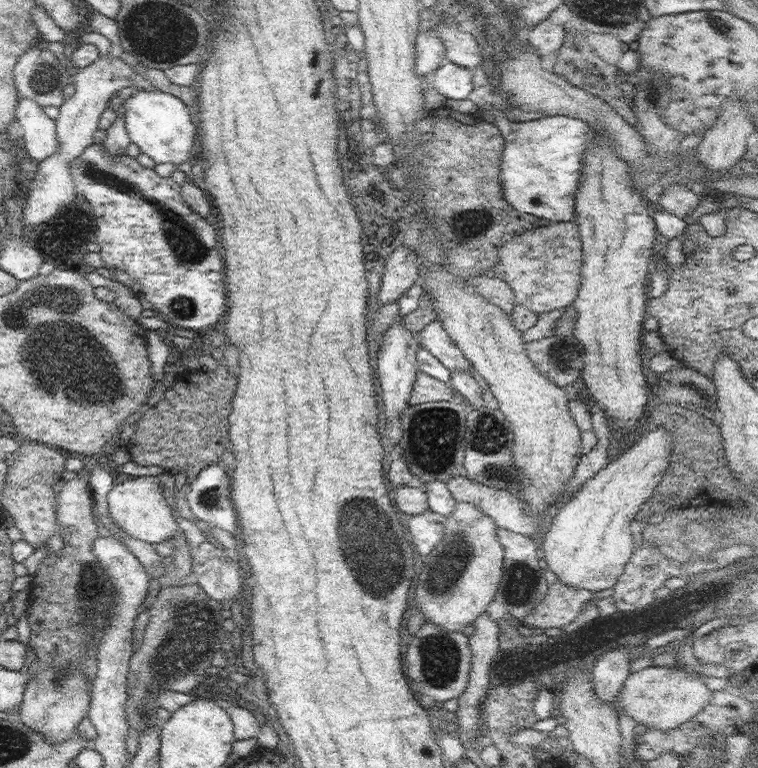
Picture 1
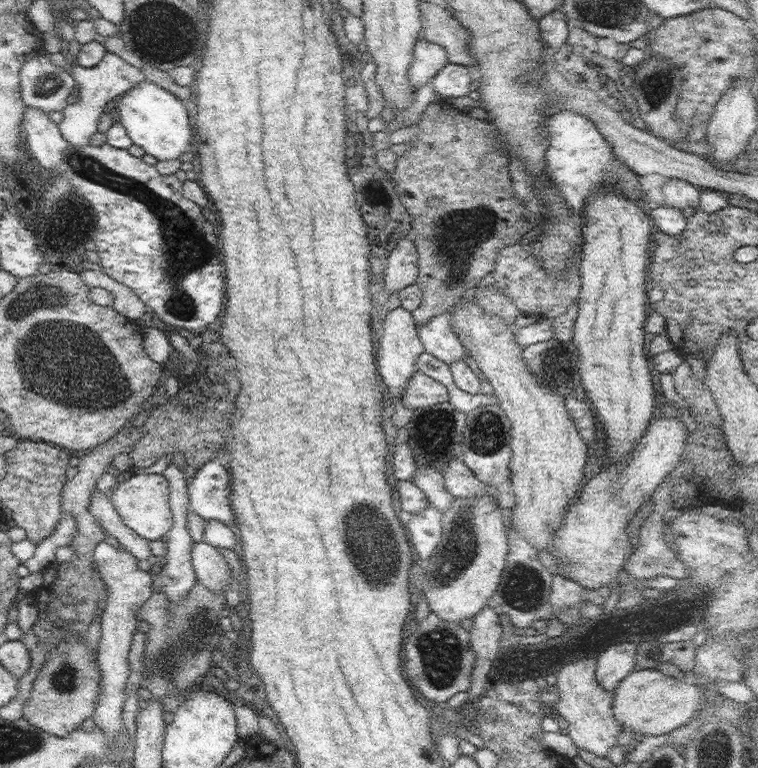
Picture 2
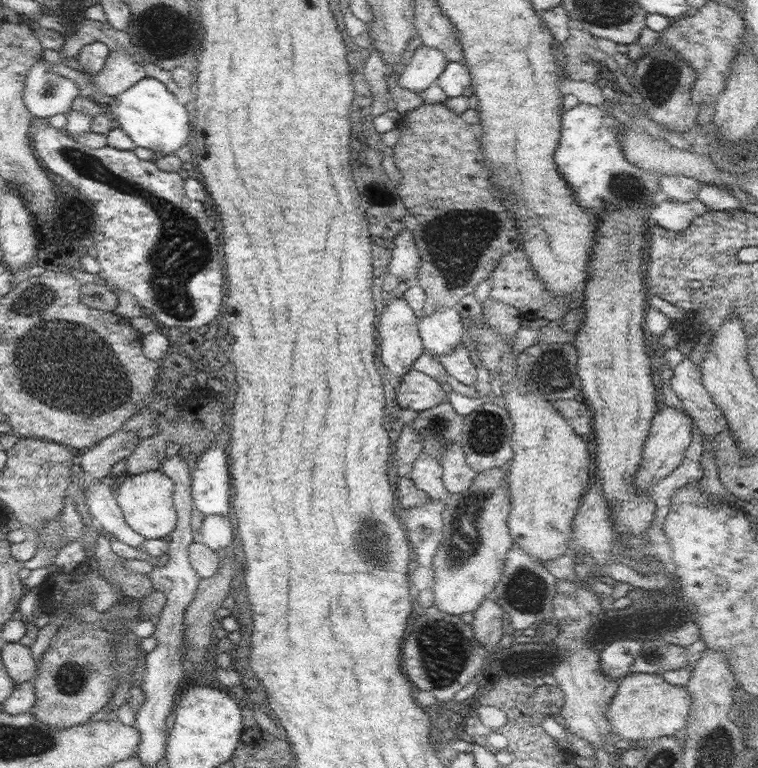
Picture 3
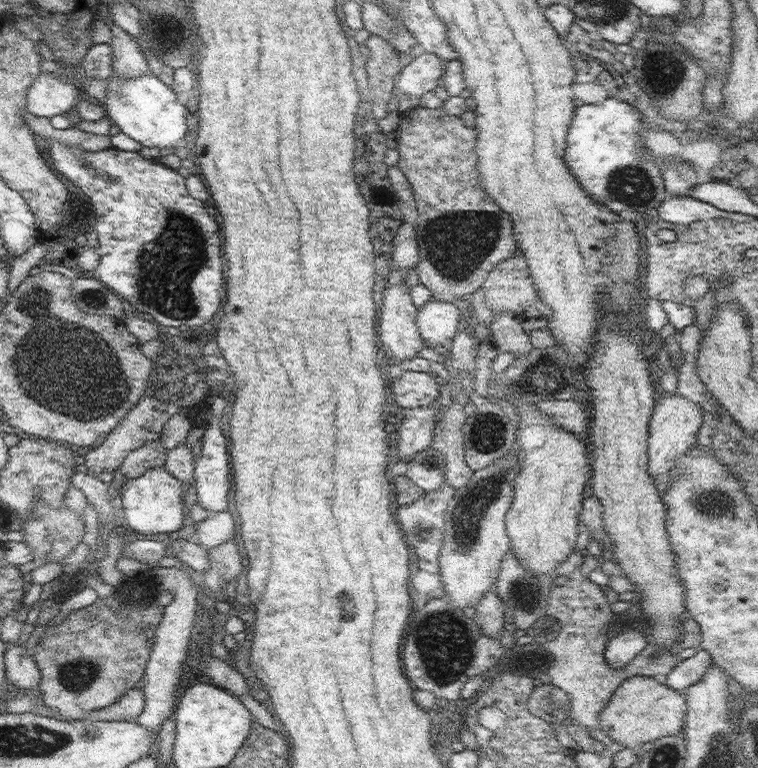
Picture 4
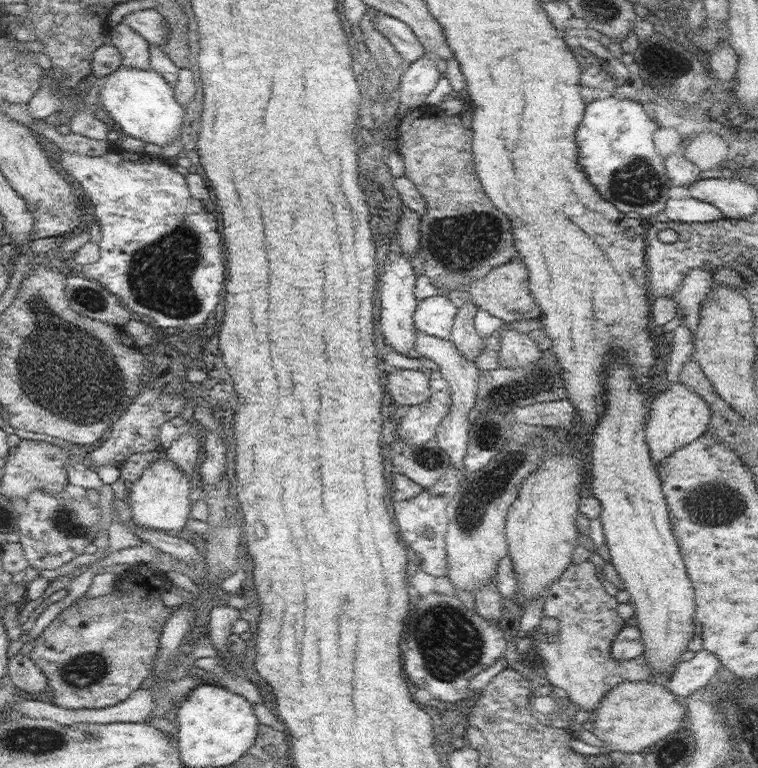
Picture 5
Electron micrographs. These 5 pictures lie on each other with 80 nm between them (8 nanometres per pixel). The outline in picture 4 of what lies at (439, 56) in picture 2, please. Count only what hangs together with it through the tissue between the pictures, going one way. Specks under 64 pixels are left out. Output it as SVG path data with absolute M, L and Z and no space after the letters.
M424 53L402 69L395 77L399 92L408 98L421 98L422 94L439 85L445 63L434 53Z

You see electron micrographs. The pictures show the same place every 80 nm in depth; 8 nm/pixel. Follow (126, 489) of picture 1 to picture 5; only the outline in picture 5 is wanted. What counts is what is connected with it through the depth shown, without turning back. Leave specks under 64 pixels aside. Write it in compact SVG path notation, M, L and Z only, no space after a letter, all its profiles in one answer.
M165 456L162 460L152 462L139 479L128 483L128 504L132 508L132 522L136 527L158 531L181 531L186 527L190 517L191 476L180 472L174 462Z

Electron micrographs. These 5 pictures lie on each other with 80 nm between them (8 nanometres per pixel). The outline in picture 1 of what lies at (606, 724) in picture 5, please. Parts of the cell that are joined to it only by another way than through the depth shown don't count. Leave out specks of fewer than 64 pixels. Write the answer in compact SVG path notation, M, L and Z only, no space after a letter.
M650 666L632 672L626 678L621 693L614 706L639 722L639 730L646 728L675 729L689 722L709 701L713 692L700 680L700 674L688 670L687 666Z

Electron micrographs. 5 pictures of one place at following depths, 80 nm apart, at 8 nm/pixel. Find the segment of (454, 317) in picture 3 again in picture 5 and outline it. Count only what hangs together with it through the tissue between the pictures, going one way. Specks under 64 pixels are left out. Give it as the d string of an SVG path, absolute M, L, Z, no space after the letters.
M438 294L419 300L413 316L415 328L448 340L458 309L446 295Z

